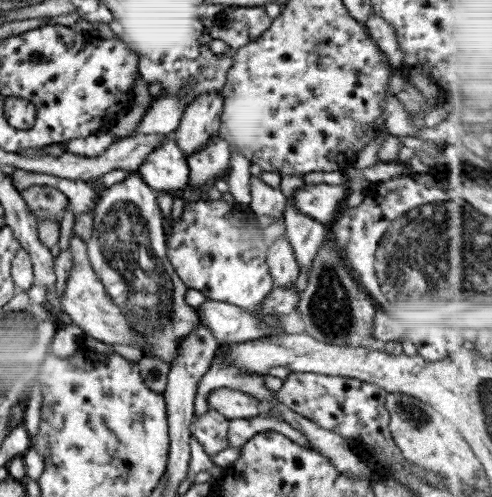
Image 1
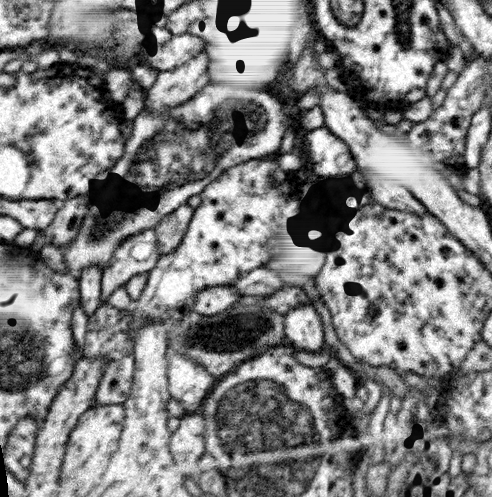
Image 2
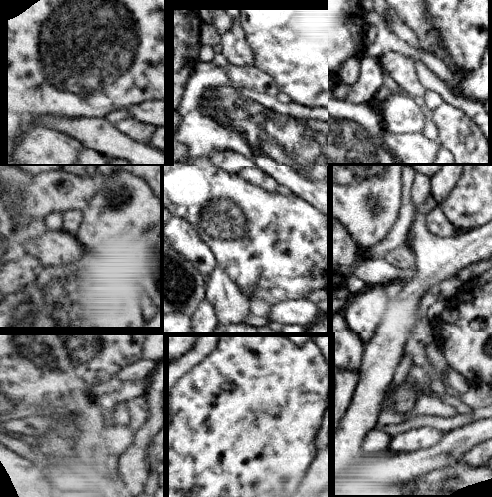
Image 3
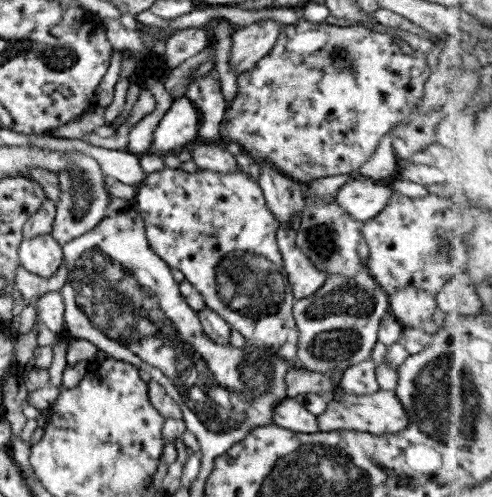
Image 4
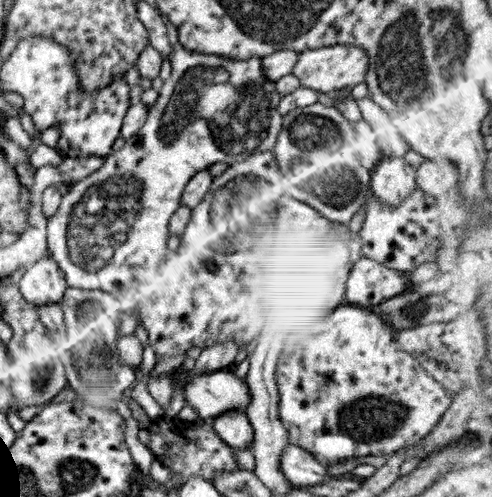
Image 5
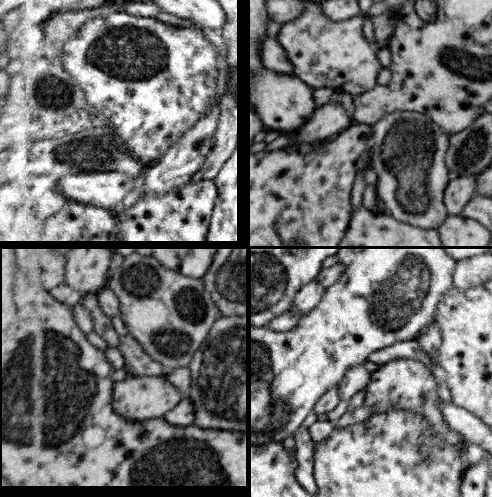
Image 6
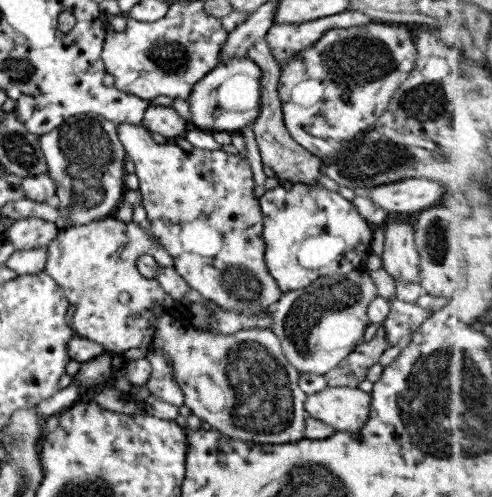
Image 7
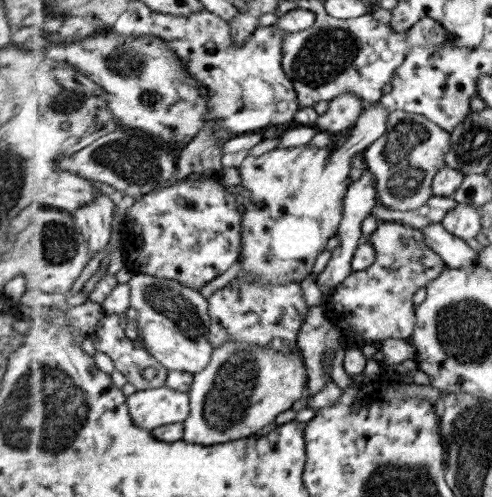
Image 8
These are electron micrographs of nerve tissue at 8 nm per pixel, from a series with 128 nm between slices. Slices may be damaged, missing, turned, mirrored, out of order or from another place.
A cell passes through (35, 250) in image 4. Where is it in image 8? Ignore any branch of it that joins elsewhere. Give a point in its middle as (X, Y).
(465, 221)

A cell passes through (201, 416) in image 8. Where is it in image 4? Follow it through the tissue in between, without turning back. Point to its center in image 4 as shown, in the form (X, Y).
(119, 295)

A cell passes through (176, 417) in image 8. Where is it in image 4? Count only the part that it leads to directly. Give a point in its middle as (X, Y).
(379, 414)

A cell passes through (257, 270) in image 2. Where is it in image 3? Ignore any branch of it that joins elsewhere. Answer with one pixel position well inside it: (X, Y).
(233, 306)

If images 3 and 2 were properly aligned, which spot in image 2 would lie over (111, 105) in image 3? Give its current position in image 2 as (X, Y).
(72, 347)

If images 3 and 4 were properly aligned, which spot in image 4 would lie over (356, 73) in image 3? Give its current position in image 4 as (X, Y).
(71, 360)

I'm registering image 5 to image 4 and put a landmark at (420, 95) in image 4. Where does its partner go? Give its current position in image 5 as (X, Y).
(437, 374)

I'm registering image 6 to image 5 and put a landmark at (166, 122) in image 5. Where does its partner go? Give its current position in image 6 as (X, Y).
(312, 384)

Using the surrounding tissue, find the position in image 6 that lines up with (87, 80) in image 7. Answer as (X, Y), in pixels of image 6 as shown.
(408, 77)

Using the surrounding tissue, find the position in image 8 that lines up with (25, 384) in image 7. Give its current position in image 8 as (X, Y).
(466, 384)

